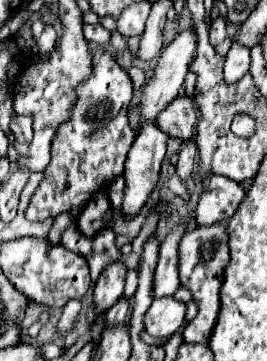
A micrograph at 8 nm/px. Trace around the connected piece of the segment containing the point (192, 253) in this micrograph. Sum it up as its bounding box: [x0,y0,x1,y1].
[178,224,228,344]

